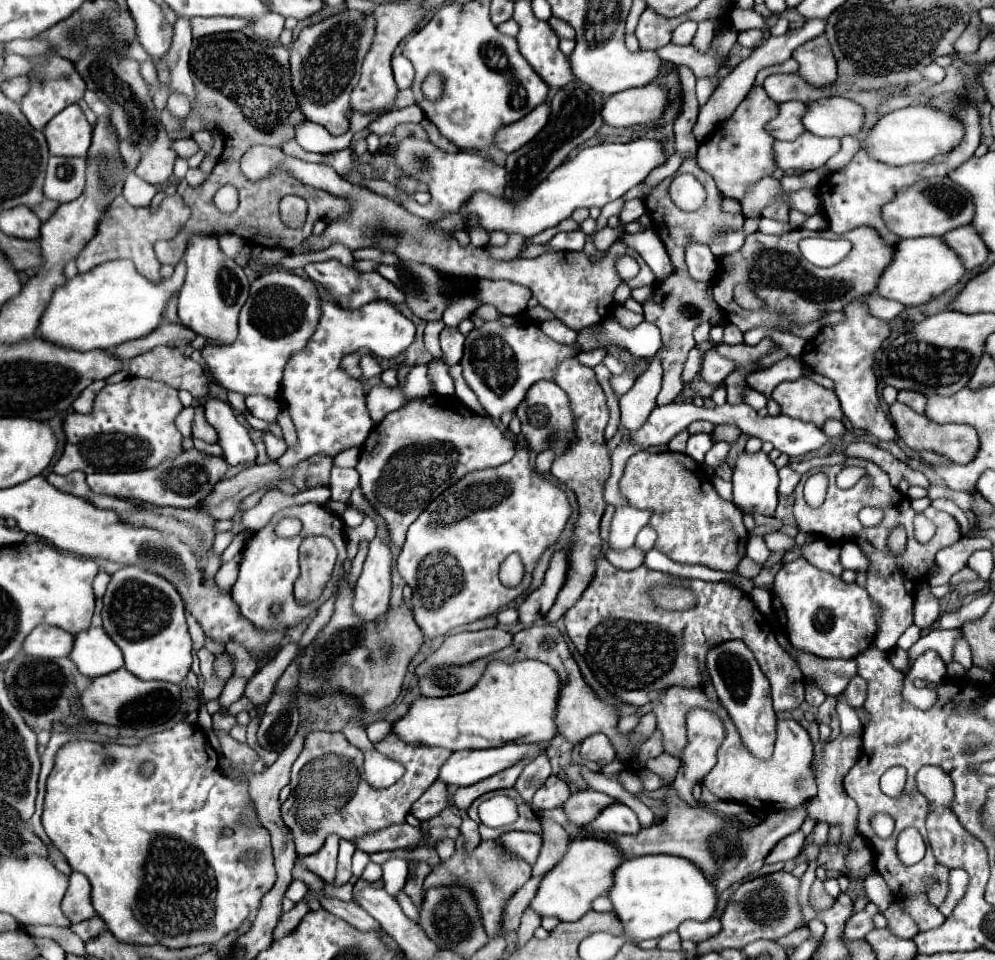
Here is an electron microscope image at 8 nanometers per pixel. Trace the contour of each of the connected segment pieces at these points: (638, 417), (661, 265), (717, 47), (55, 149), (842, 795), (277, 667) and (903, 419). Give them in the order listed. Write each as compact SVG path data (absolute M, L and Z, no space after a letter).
M654 357L650 361L650 367L640 379L634 383L634 387L620 397L620 411L622 411L622 425L630 431L642 427L646 421L646 415L656 407L656 397L660 393L662 385L662 359Z
M644 229L644 231L638 231L638 233L622 231L618 235L618 241L624 243L626 247L638 251L638 255L654 271L656 281L664 279L666 275L670 275L670 271L674 271L674 265L670 263L670 257L666 255L662 241L658 239L658 235L654 235L654 229Z
M732 27L724 29L718 37L712 39L712 45L706 53L694 49L692 45L682 47L682 45L668 43L666 47L662 47L658 51L658 55L664 61L690 67L696 77L716 77L718 69L724 65L724 59L728 55L730 47L736 43L736 35L738 35L736 29L732 29Z
M68 105L44 129L50 155L86 157L92 143L92 125L78 105Z
M840 735L834 741L824 743L824 753L818 763L816 771L816 783L818 783L818 795L810 801L808 817L812 815L816 821L824 821L830 827L840 827L840 843L848 845L858 835L858 805L854 799L850 799L842 787L844 775L850 771L850 767L858 761L858 755L862 751L862 739L860 735Z
M288 643L288 645L280 647L274 653L274 657L270 661L266 661L266 665L254 677L248 679L244 695L254 705L264 705L270 699L276 681L282 677L282 673L286 671L286 667L294 659L294 655L296 655L296 643Z
M898 401L894 405L890 405L890 415L894 419L894 427L898 431L900 441L914 451L928 449L934 453L942 453L956 463L970 463L970 459L974 459L974 455L978 451L978 435L970 425L938 425L938 423L926 419L926 415L920 415Z

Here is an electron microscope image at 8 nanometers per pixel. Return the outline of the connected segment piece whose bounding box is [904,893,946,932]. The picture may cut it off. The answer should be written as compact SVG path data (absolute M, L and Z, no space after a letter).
M922 893L922 895L918 895L918 897L910 899L910 901L906 901L904 909L906 909L914 919L916 919L920 932L930 930L932 927L938 927L938 925L942 925L944 919L946 919L940 911L936 911L936 909L928 903L926 893Z

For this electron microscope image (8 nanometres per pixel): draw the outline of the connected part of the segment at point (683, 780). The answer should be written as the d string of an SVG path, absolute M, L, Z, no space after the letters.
M692 709L688 713L688 743L684 747L684 755L682 755L682 765L678 769L678 775L672 783L672 787L676 789L678 797L682 797L682 801L696 805L698 801L692 797L692 787L696 783L702 783L704 775L710 773L710 769L716 763L716 751L724 739L724 727L722 721L712 713L712 711L704 711L704 709Z

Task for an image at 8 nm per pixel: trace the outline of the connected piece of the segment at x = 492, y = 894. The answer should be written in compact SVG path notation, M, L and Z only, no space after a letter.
M458 835L456 853L448 861L440 861L430 869L430 875L424 879L424 889L446 887L452 883L470 887L478 899L478 909L482 911L482 925L486 927L486 933L490 937L498 937L502 935L502 915L508 899L530 879L530 875L532 867L526 861L502 851L496 841L480 841L476 849L466 851L464 837Z

